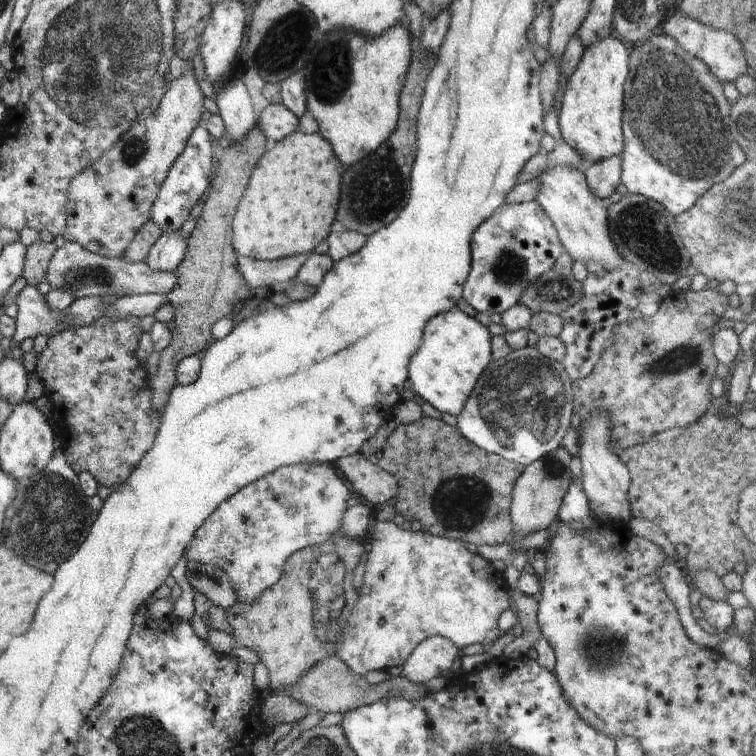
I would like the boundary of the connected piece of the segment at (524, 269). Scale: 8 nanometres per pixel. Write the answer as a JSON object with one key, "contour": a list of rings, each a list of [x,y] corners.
{"contour":[[[504,204],[472,235],[472,266],[463,284],[463,298],[476,312],[501,315],[519,304],[532,280],[553,270],[554,262],[563,252],[554,223],[540,204]]]}

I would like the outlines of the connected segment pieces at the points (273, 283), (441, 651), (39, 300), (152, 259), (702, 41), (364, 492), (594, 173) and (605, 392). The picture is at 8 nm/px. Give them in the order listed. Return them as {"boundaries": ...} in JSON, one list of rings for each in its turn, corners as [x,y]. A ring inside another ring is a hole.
{"boundaries":[[[[320,242],[310,254],[296,254],[296,256],[274,261],[256,260],[238,255],[236,268],[242,273],[244,282],[250,288],[269,288],[271,291],[280,291],[287,283],[294,280],[300,267],[312,254],[328,255],[327,242]]],[[[431,636],[414,648],[402,665],[401,676],[416,684],[427,684],[432,678],[450,670],[461,649],[444,636]]],[[[26,285],[14,301],[17,306],[15,332],[11,338],[11,348],[19,346],[25,338],[35,338],[38,334],[52,335],[62,328],[65,314],[61,315],[48,306],[46,297],[35,286]]],[[[164,232],[149,250],[147,264],[152,270],[175,271],[186,256],[187,240],[178,232]]],[[[673,9],[670,12],[670,18],[662,22],[662,31],[666,36],[673,38],[682,48],[702,60],[710,69],[710,72],[721,82],[735,82],[738,76],[750,73],[746,62],[743,45],[731,32],[718,30],[716,27],[704,26],[704,23],[698,22],[693,18],[688,18],[682,12]]],[[[360,451],[352,456],[339,458],[336,462],[352,488],[372,504],[384,504],[399,492],[394,475],[373,464]]],[[[612,156],[600,162],[591,163],[583,168],[588,188],[600,200],[608,202],[608,198],[616,191],[621,183],[621,157]]],[[[718,288],[698,292],[688,289],[686,292],[672,292],[663,298],[656,314],[616,325],[614,344],[600,356],[592,372],[585,379],[571,381],[574,414],[583,420],[591,409],[606,410],[612,420],[613,452],[644,444],[666,429],[684,428],[695,423],[715,402],[710,393],[710,384],[719,363],[713,352],[714,325],[728,308],[728,296],[720,293]]]]}

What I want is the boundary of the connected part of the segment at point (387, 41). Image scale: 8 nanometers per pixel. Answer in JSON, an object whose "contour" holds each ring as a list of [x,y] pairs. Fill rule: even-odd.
{"contour":[[[397,23],[380,35],[370,36],[355,29],[335,29],[326,34],[326,50],[324,38],[312,48],[312,58],[300,71],[305,79],[307,110],[320,126],[319,134],[330,142],[336,152],[334,156],[344,169],[378,150],[396,129],[399,97],[413,60],[412,42],[410,28],[404,23]]]}

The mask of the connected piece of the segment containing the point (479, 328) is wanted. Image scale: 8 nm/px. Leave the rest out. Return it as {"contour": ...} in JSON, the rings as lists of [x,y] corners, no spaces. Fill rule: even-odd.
{"contour":[[[458,307],[430,318],[422,332],[420,346],[407,366],[414,395],[432,404],[441,414],[457,417],[478,378],[492,362],[491,338],[487,326]]]}

